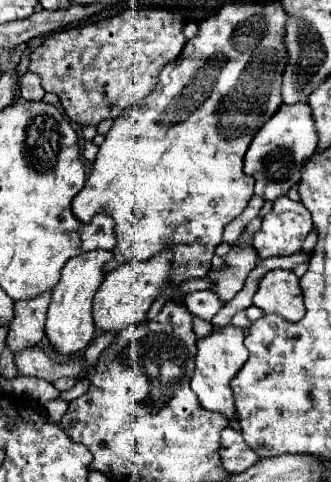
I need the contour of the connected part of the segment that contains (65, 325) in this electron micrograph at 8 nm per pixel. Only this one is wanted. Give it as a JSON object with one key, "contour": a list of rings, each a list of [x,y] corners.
{"contour":[[[91,251],[79,257],[73,257],[67,261],[67,265],[61,271],[59,283],[51,291],[51,303],[47,309],[47,321],[45,321],[45,335],[49,345],[61,353],[61,355],[75,355],[83,351],[95,335],[95,325],[91,317],[91,303],[93,297],[103,283],[103,265],[111,261],[111,251]]]}

